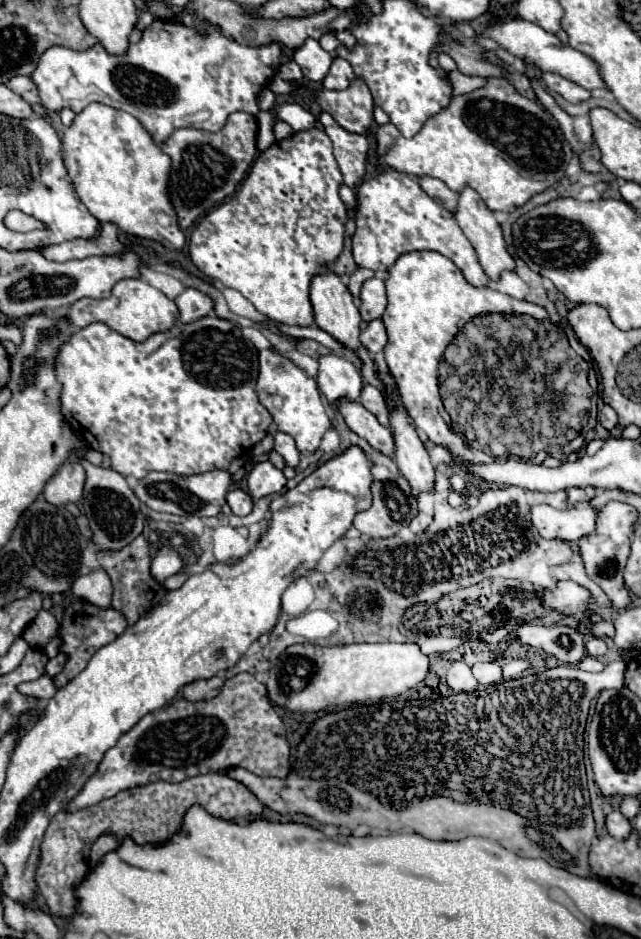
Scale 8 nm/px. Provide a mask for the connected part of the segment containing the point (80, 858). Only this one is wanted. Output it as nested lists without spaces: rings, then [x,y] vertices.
[[[205,773],[189,777],[181,783],[169,781],[153,781],[141,787],[131,787],[119,791],[115,797],[103,799],[93,807],[85,807],[75,813],[57,813],[41,843],[40,865],[36,869],[35,880],[40,894],[47,901],[53,915],[71,917],[75,909],[73,889],[89,871],[89,851],[93,841],[101,833],[115,833],[121,841],[123,837],[133,837],[137,843],[159,843],[169,839],[181,825],[181,819],[187,807],[199,803],[211,815],[247,821],[261,815],[261,801],[239,781],[227,777],[225,773]]]

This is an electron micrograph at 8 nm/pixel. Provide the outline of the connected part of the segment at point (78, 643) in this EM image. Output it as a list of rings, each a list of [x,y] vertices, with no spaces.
[[[75,601],[73,605],[69,605],[63,613],[63,619],[61,619],[61,627],[59,627],[59,637],[61,637],[61,645],[59,645],[59,651],[67,655],[67,661],[65,661],[65,667],[59,675],[53,677],[55,681],[55,687],[61,689],[65,687],[79,671],[85,669],[85,665],[89,663],[91,655],[111,643],[115,637],[119,637],[127,627],[127,619],[121,615],[121,611],[109,607],[109,609],[101,609],[101,607],[95,607],[87,601]]]

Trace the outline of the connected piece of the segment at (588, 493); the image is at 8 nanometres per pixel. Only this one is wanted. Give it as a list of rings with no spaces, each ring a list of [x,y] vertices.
[[[571,487],[567,493],[569,493],[569,503],[571,505],[575,505],[575,503],[587,503],[587,501],[591,501],[595,497],[595,487],[583,487],[583,489]]]

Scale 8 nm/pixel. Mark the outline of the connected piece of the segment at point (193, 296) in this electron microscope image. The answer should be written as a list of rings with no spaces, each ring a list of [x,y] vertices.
[[[187,287],[177,299],[175,299],[177,307],[179,307],[179,319],[183,323],[193,323],[205,315],[209,315],[215,307],[213,299],[209,295],[205,295],[199,289]]]

